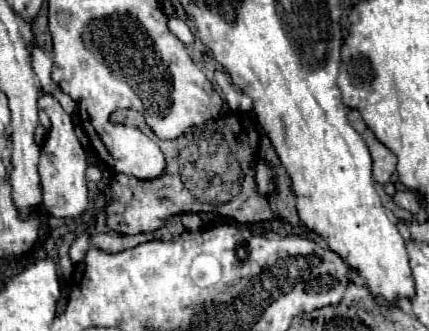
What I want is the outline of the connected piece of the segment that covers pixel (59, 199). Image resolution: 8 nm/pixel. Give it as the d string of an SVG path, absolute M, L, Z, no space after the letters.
M42 96L40 108L46 110L48 118L52 120L52 128L48 130L48 138L42 146L42 156L38 164L42 192L44 192L44 208L56 218L78 218L84 214L88 206L88 186L86 186L86 154L82 144L74 134L74 126L70 116L62 110L56 98Z

